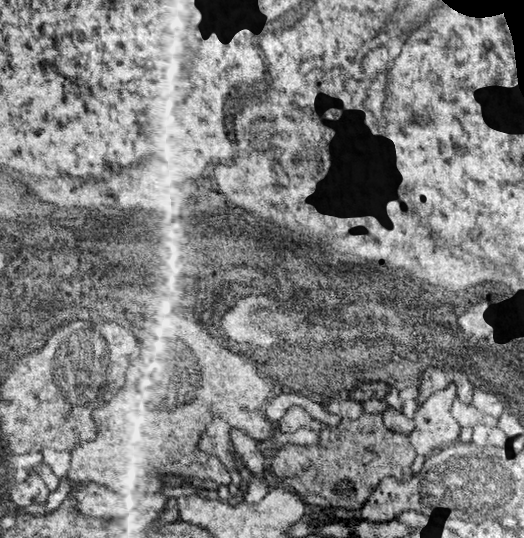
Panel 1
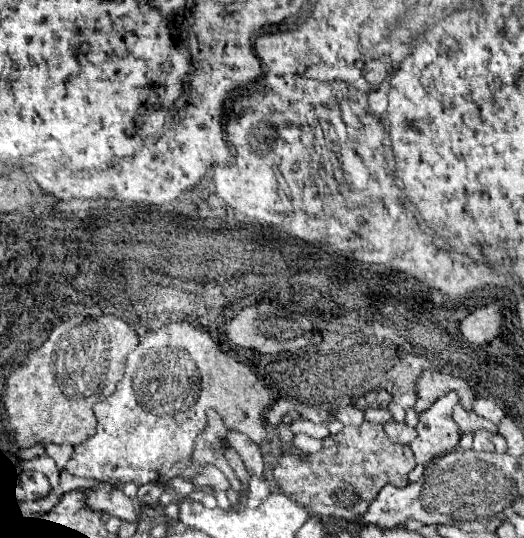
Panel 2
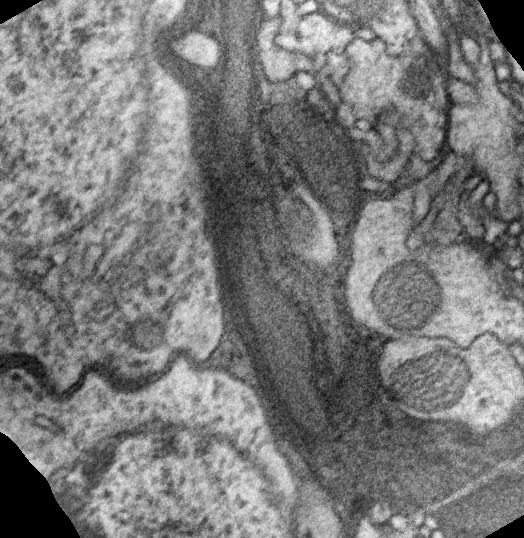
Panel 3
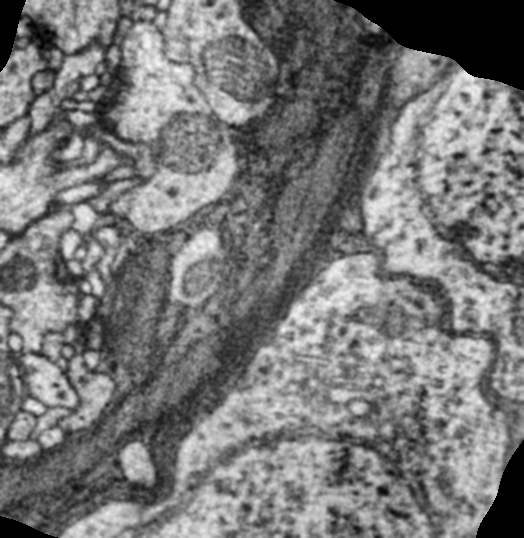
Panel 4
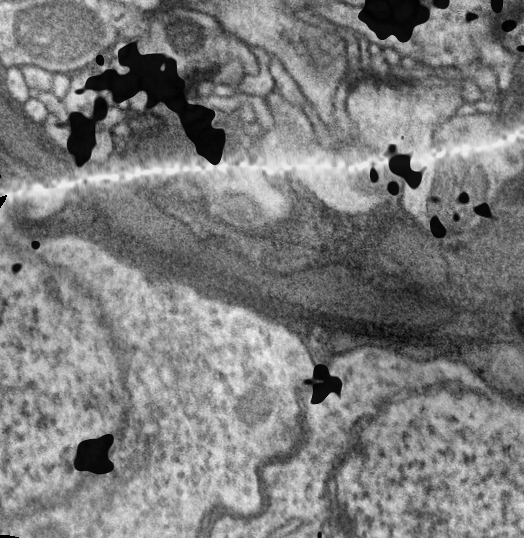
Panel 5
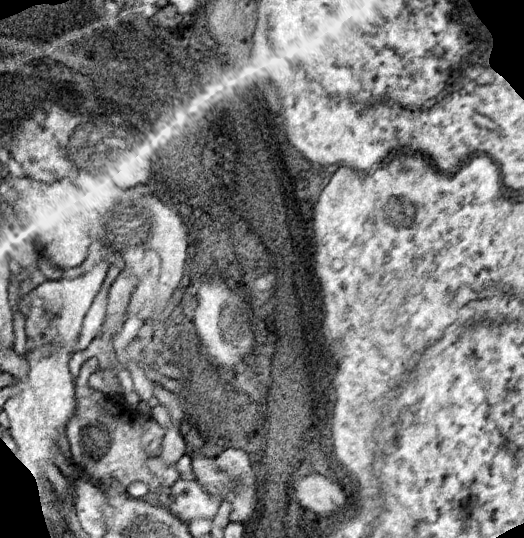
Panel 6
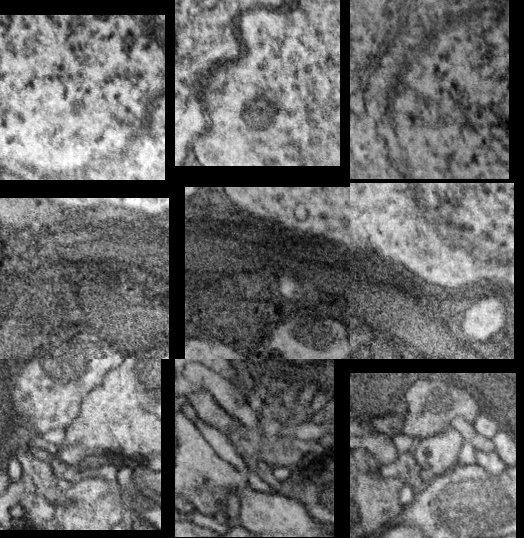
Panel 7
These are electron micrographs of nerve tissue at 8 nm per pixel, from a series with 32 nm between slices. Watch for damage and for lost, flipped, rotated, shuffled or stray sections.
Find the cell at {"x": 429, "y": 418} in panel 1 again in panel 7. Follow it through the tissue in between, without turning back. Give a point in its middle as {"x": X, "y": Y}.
{"x": 437, "y": 455}

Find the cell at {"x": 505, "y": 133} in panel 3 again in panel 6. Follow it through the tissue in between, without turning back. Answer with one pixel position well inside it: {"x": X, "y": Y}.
{"x": 43, "y": 403}

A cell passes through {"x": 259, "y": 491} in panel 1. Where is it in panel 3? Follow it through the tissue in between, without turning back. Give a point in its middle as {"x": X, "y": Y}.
{"x": 449, "y": 165}

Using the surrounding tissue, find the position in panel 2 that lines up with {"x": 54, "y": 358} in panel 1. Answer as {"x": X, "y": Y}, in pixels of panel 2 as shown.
{"x": 54, "y": 351}

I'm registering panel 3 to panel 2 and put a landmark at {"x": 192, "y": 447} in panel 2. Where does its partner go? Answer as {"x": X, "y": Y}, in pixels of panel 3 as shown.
{"x": 451, "y": 241}

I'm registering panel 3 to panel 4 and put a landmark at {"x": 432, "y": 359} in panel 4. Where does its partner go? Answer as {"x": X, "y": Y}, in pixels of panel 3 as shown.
{"x": 83, "y": 339}

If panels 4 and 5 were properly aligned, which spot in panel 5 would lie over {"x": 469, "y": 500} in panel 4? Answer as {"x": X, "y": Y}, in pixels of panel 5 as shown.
{"x": 101, "y": 527}

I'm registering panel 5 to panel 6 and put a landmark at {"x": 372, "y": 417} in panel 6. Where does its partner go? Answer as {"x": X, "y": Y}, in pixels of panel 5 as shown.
{"x": 86, "y": 285}

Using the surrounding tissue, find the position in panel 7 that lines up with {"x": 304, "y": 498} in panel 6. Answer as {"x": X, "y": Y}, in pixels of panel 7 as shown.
{"x": 479, "y": 336}

